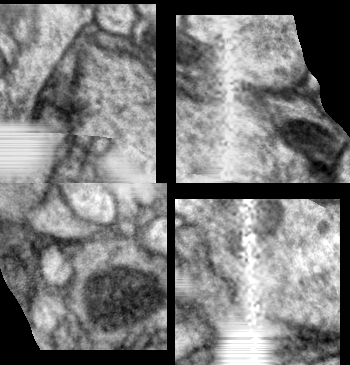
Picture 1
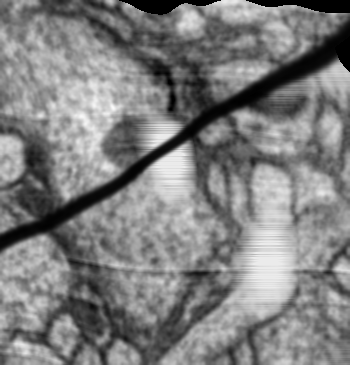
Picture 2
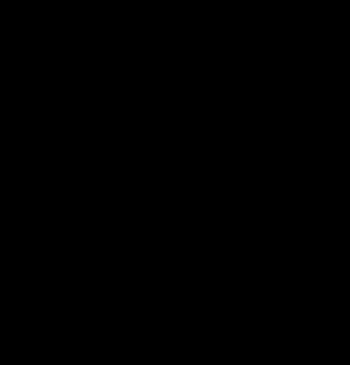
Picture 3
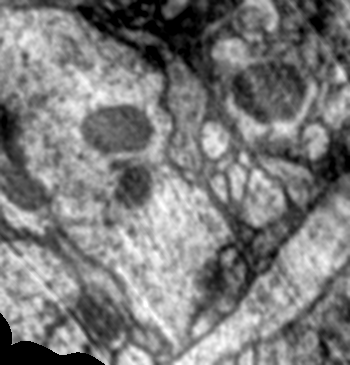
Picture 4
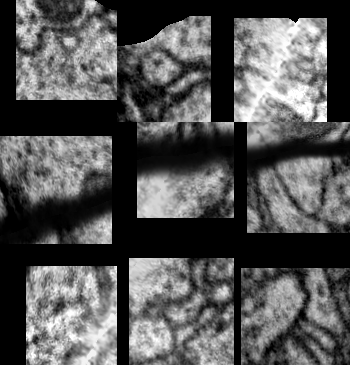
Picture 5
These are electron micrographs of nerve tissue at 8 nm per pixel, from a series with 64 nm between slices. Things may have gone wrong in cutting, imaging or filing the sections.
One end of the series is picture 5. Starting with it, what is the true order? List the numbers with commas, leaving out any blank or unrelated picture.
5, 2, 1, 4

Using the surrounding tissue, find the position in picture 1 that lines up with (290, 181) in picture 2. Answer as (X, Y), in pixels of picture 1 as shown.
(74, 214)

